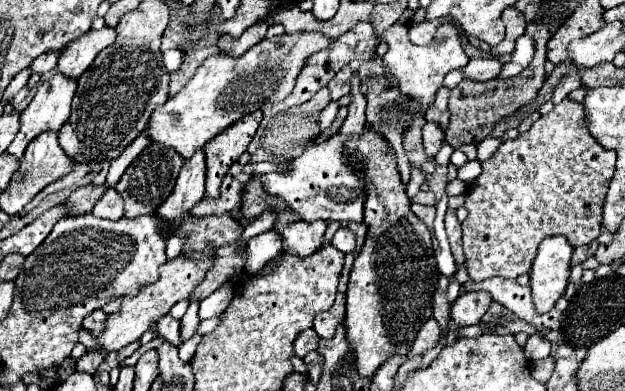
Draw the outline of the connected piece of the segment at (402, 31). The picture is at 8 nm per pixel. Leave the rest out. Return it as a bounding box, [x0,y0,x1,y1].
[384,24,468,112]

